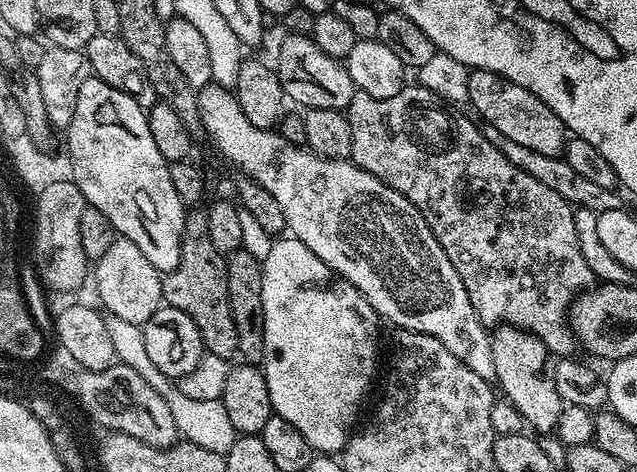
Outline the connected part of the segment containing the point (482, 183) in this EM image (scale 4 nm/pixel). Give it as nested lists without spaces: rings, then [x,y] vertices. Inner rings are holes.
[[[360,92],[354,93],[347,111],[347,117],[351,124],[351,161],[359,168],[371,172],[371,176],[378,178],[383,184],[387,184],[395,192],[399,192],[407,200],[411,200],[411,204],[415,204],[415,208],[419,208],[423,220],[427,220],[435,240],[439,240],[443,252],[447,252],[447,260],[451,260],[451,264],[455,264],[455,272],[459,272],[459,280],[463,280],[463,288],[467,288],[471,308],[475,308],[479,320],[485,327],[514,326],[516,329],[534,334],[546,346],[550,355],[572,355],[575,350],[575,339],[567,315],[577,295],[590,289],[595,282],[591,268],[587,268],[587,260],[583,260],[583,248],[579,248],[579,236],[575,232],[575,220],[573,219],[574,207],[570,206],[567,200],[563,200],[563,196],[559,196],[559,192],[551,192],[551,188],[539,184],[539,180],[535,180],[535,176],[527,176],[527,172],[523,172],[515,164],[511,164],[511,160],[507,160],[507,156],[503,156],[503,152],[499,152],[499,148],[495,148],[485,139],[482,127],[472,117],[469,119],[464,118],[461,114],[456,114],[453,111],[456,109],[442,104],[428,92],[409,93],[402,92],[386,98],[367,96]]]

